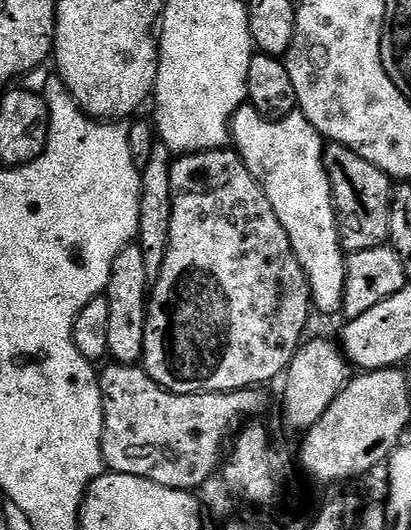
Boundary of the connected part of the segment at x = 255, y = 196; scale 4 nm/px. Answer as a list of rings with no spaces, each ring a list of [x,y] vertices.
[[[223,147],[179,156],[172,164],[170,185],[172,186],[170,245],[166,249],[166,261],[162,261],[162,273],[150,287],[142,360],[144,370],[155,383],[179,395],[199,395],[214,391],[247,391],[259,388],[261,386],[259,383],[268,383],[271,379],[279,380],[288,370],[290,361],[300,344],[305,342],[304,330],[308,327],[308,314],[313,314],[314,308],[306,273],[290,245],[290,237],[286,237],[286,229],[282,229],[270,201],[266,201],[266,193],[260,188],[259,181],[252,176],[250,169],[246,169],[246,165],[235,150]]]

